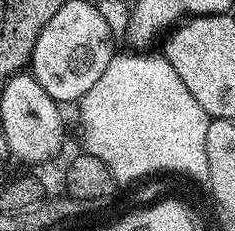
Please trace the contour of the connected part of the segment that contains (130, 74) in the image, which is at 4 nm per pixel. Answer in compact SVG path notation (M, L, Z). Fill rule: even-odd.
M133 54L137 56L121 56L114 55L113 60L107 66L107 70L103 70L103 75L99 77L99 82L95 82L95 86L91 86L91 90L87 90L87 94L80 100L79 108L81 108L81 144L84 155L99 158L99 162L103 162L103 166L107 166L107 170L111 170L114 181L129 184L132 180L140 181L142 178L152 177L152 172L182 172L185 176L190 176L193 180L208 181L209 171L207 170L207 126L209 125L210 116L203 110L203 106L199 106L199 102L195 102L195 98L191 98L191 90L187 90L187 86L183 86L183 78L179 78L179 74L175 74L175 66L171 66L171 62L165 59L164 55L145 56L149 54Z

